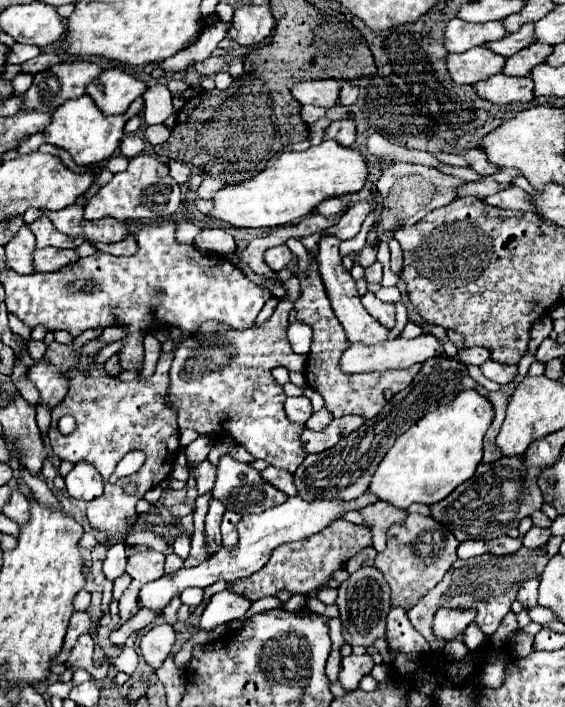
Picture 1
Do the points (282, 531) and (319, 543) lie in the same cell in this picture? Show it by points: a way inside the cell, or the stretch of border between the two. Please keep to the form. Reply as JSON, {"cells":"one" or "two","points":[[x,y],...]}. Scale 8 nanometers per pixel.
{"cells":"two","points":[[251,576],[264,568],[272,557],[272,552],[278,546],[304,540],[308,536],[322,532],[324,528],[331,526],[336,520],[343,519]]}

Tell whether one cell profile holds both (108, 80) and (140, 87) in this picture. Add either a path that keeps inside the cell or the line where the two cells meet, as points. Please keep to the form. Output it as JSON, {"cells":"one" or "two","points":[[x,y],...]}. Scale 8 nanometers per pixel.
{"cells":"one","points":[[124,82]]}

